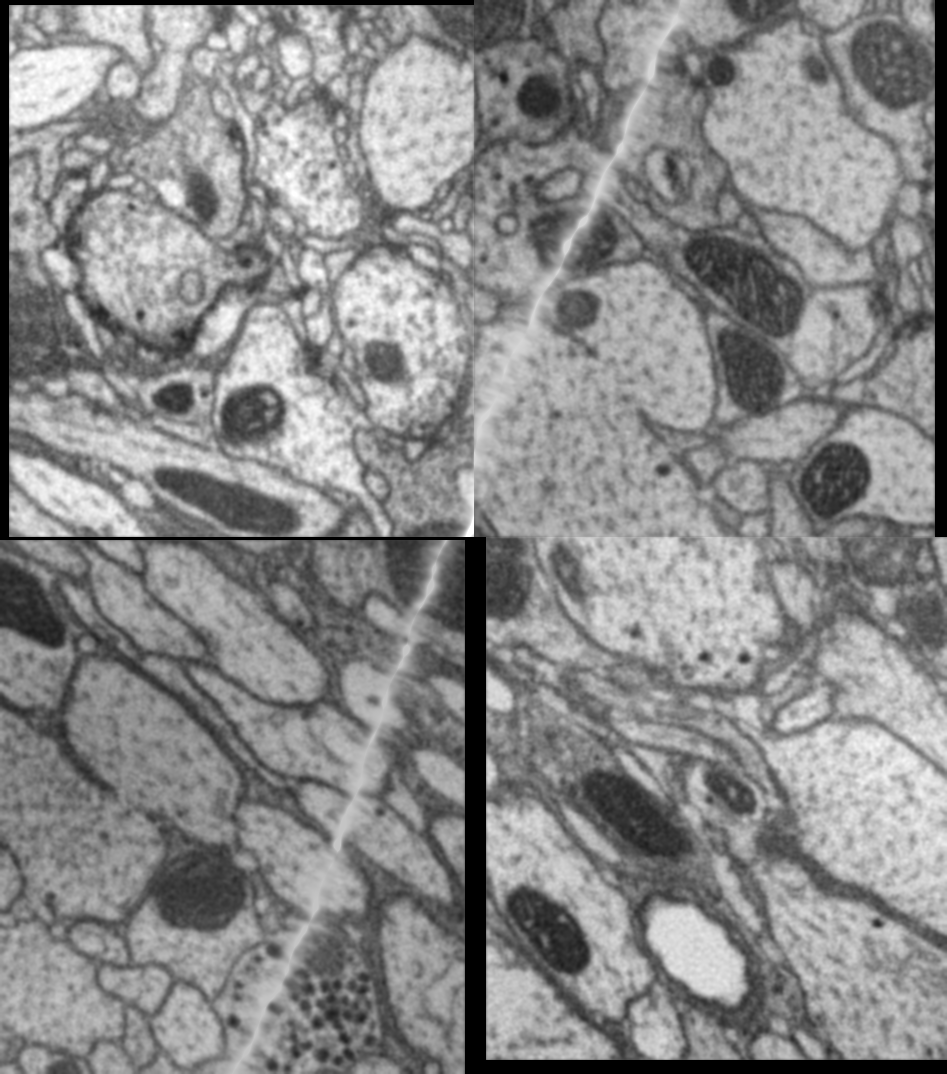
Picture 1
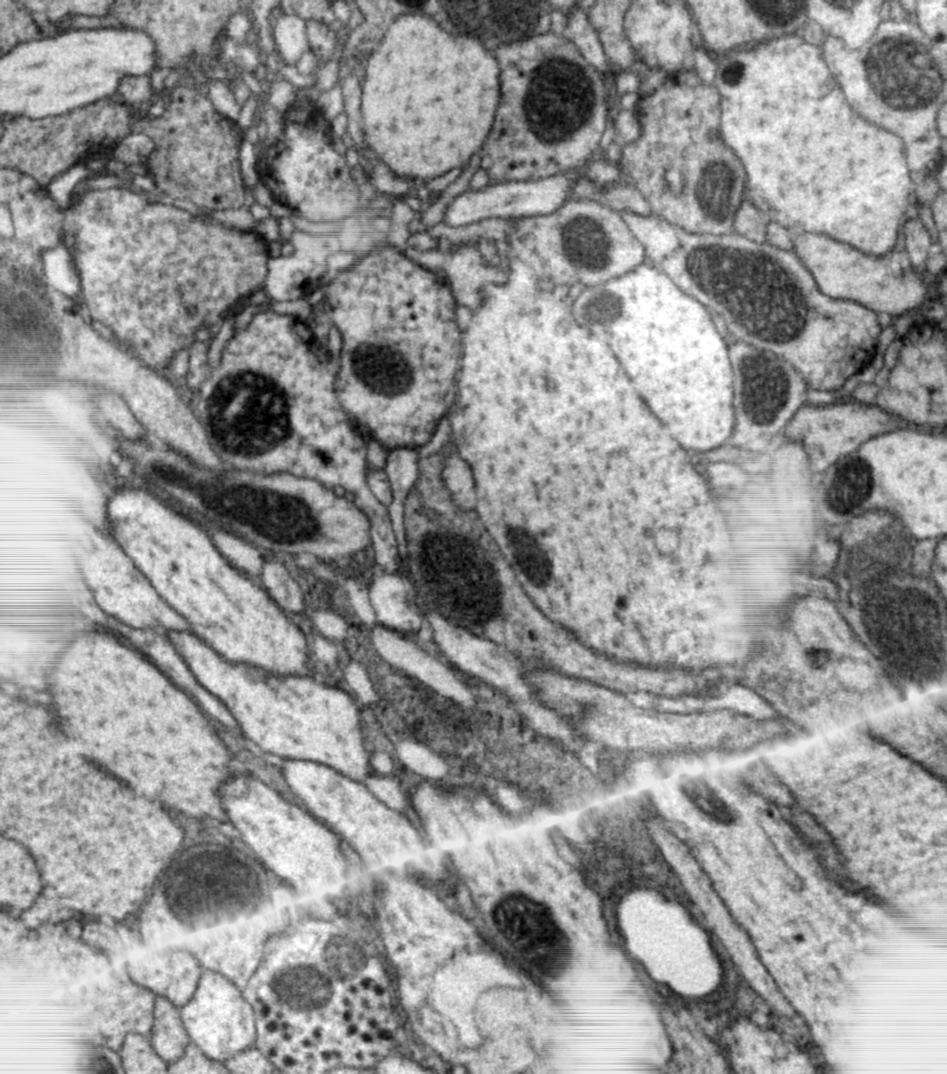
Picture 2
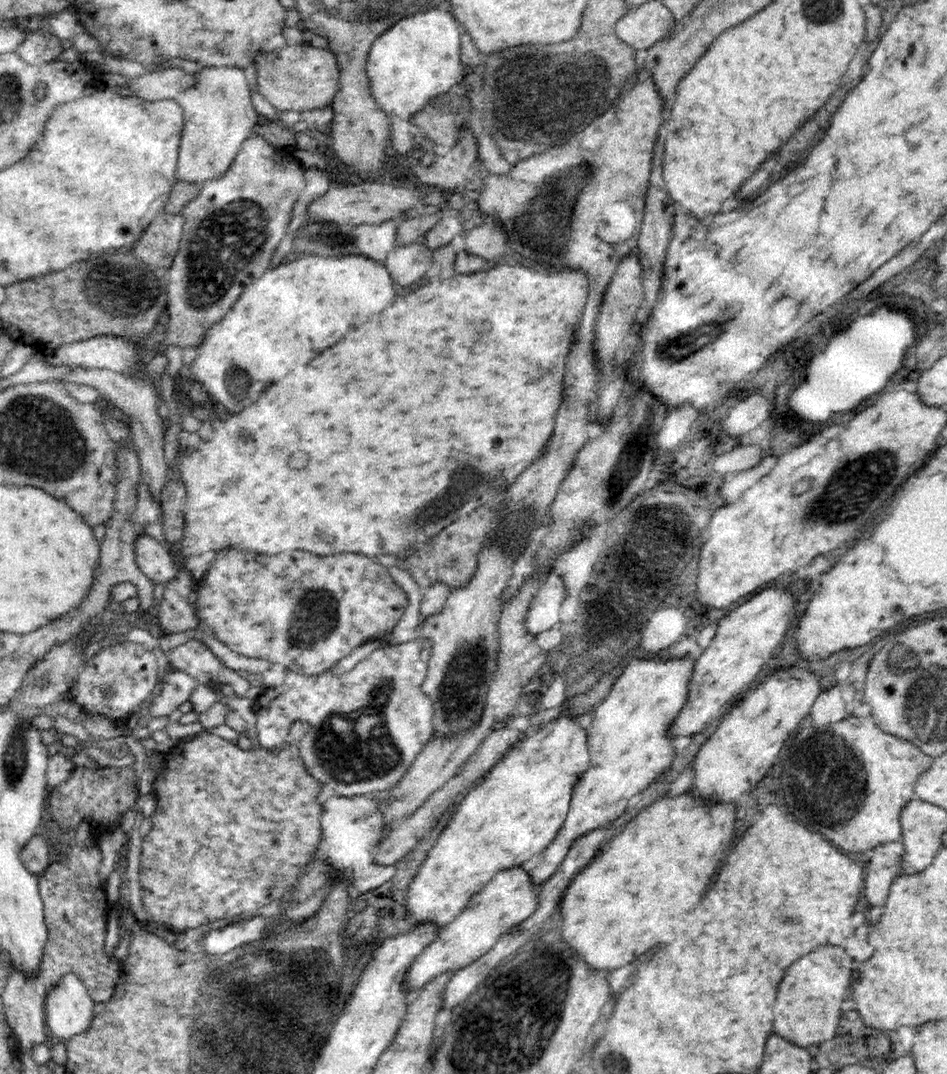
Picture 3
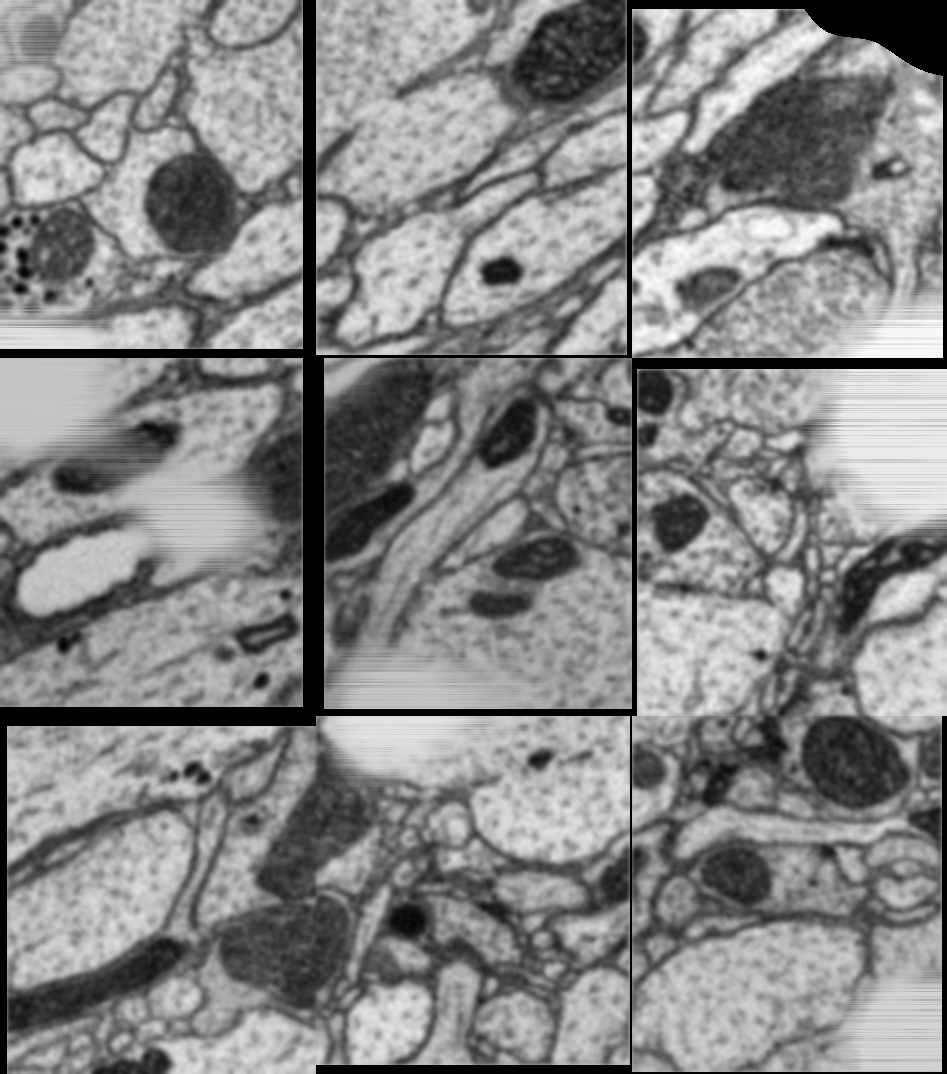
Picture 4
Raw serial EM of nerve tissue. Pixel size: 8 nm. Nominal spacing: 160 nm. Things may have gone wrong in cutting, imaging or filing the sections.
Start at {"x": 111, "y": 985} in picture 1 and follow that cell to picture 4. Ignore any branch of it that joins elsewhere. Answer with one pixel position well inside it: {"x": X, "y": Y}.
{"x": 103, "y": 136}

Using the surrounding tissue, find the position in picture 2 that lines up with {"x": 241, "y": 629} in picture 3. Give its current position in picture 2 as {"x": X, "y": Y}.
{"x": 378, "y": 305}

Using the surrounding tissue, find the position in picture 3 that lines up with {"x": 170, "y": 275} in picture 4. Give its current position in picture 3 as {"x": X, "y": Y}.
{"x": 823, "y": 698}

